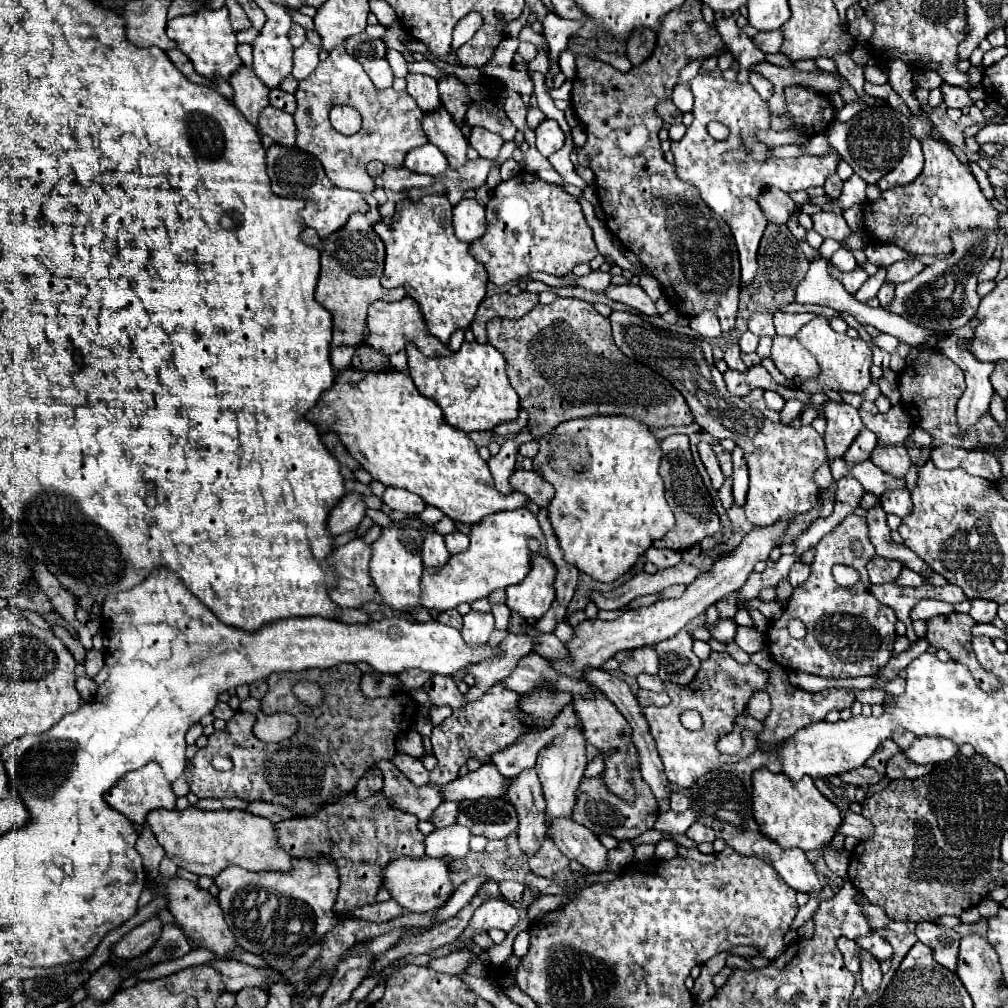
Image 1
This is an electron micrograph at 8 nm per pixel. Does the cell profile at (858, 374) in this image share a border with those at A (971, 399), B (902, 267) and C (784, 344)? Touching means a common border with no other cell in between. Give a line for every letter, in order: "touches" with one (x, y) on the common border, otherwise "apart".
A: apart
B: apart
C: touches (815, 359)

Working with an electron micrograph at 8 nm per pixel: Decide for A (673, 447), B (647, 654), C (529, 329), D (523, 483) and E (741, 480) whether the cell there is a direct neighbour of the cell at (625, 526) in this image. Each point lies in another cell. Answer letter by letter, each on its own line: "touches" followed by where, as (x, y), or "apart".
A: touches (664, 494)
B: apart
C: touches (595, 416)
D: touches (549, 483)
E: apart

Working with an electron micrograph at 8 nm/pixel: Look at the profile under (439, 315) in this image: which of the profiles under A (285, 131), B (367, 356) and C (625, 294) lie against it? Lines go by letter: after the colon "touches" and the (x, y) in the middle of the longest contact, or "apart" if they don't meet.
A: apart
B: apart
C: apart

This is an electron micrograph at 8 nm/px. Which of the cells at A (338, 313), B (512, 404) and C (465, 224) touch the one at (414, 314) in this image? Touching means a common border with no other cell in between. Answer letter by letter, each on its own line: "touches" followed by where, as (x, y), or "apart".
A: touches (368, 309)
B: touches (423, 353)
C: apart

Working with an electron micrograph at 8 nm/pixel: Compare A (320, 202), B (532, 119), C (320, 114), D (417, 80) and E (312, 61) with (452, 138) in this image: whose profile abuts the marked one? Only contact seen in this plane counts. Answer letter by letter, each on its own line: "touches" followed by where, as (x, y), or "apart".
A: apart
B: apart
C: touches (423, 129)
D: touches (432, 109)
E: apart

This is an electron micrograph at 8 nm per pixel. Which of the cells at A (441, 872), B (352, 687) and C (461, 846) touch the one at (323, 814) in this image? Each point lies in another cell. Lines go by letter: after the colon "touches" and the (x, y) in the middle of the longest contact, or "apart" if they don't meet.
A: touches (393, 860)
B: touches (323, 804)
C: touches (423, 845)

